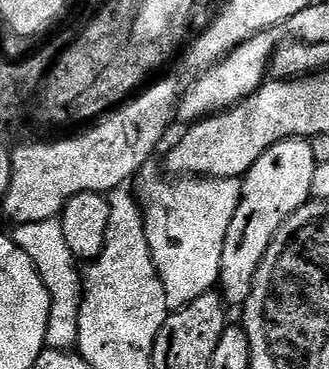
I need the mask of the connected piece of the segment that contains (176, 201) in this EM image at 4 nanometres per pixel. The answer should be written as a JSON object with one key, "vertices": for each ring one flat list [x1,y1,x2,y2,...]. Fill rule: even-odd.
{"vertices":[[155,164,140,168,137,175,137,197,143,208,145,236,153,252,153,264,163,282,168,311,179,310,185,304,193,304,197,296,216,289,221,268,221,248,225,248,225,232,229,232,229,220,237,212,243,183,237,178,205,178,202,176,179,176,172,180,164,176]]}

